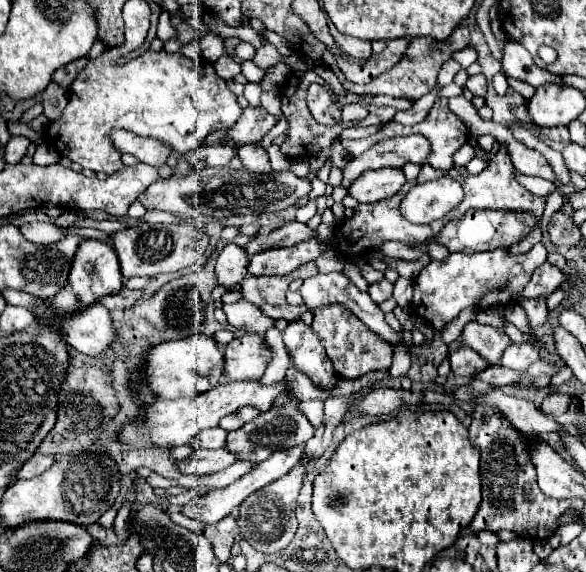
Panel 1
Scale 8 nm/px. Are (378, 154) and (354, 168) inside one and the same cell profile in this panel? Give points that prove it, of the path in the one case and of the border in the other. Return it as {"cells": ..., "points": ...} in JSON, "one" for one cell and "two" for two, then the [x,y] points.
{"cells":"one","points":[[366,161]]}

